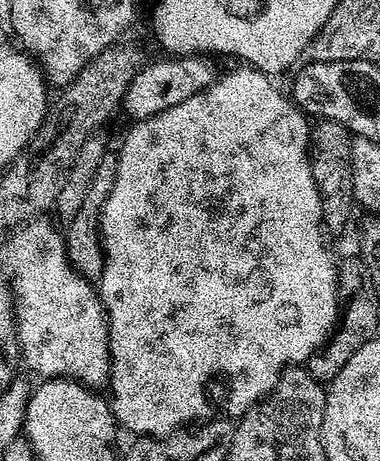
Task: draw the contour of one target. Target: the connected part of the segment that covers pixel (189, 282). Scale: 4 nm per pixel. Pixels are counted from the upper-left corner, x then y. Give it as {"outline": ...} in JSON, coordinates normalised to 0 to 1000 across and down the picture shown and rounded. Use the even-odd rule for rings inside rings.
{"outline":[[[632,148],[632,150],[634,150],[634,152],[613,152],[613,154],[608,154],[608,156],[605,156],[605,161],[592,161],[592,158],[584,158],[584,161],[582,161],[582,163],[579,163],[579,167],[574,167],[574,171],[571,171],[571,176],[568,176],[568,178],[558,178],[558,182],[555,182],[555,184],[550,184],[550,187],[547,187],[547,189],[545,189],[545,193],[539,193],[539,195],[537,195],[537,197],[534,197],[534,200],[524,200],[524,202],[521,202],[521,204],[516,204],[516,206],[513,206],[513,208],[503,208],[503,217],[482,217],[482,226],[461,226],[461,234],[439,234],[439,243],[418,243],[418,245],[416,245],[416,247],[411,247],[411,249],[408,249],[408,252],[397,252],[397,254],[395,254],[395,256],[389,256],[389,258],[387,258],[387,260],[376,260],[376,262],[374,262],[374,265],[363,265],[363,267],[358,267],[358,269],[350,269],[350,271],[342,271],[342,275],[345,275],[345,278],[342,278],[342,282],[339,282],[339,293],[334,293],[334,295],[332,295],[332,299],[329,299],[329,302],[324,302],[324,304],[321,304],[321,308],[318,308],[318,325],[316,325],[316,323],[311,323],[311,325],[308,325],[308,328],[305,328],[305,338],[308,338],[308,380],[305,380],[305,382],[303,382],[303,399],[300,399],[300,401],[297,401],[297,406],[295,406],[295,408],[292,408],[292,416],[289,416],[289,419],[287,419],[287,421],[284,421],[284,423],[282,423],[282,425],[279,425],[279,427],[276,427],[276,434],[274,434],[274,438],[268,438],[268,443],[266,443],[266,460],[263,460],[263,466],[261,466],[261,471],[263,471],[263,477],[266,477],[266,529],[268,529],[268,534],[274,534],[274,538],[276,538],[276,579],[274,579],[274,581],[271,581],[271,590],[268,590],[268,592],[266,592],[266,601],[263,601],[263,605],[261,605],[261,636],[263,636],[263,642],[266,642],[266,657],[268,657],[268,659],[274,659],[274,664],[276,664],[276,683],[279,683],[279,685],[282,685],[282,694],[284,694],[284,696],[287,696],[287,826],[284,826],[284,831],[282,831],[282,846],[289,846],[289,850],[292,850],[292,852],[297,852],[297,863],[295,863],[295,861],[292,861],[292,887],[295,887],[295,892],[297,892],[297,905],[300,905],[300,907],[305,907],[305,909],[308,909],[308,922],[311,922],[311,926],[316,926],[316,931],[318,931],[318,933],[321,933],[321,935],[329,935],[329,933],[342,933],[342,937],[345,937],[345,939],[350,939],[350,941],[361,941],[361,944],[350,944],[350,946],[368,946],[368,948],[371,948],[371,950],[437,950],[437,948],[439,948],[439,946],[442,946],[442,941],[463,941],[463,939],[466,939],[466,935],[468,935],[468,933],[474,933],[474,931],[479,931],[479,928],[487,928],[487,926],[495,926],[495,924],[497,924],[497,922],[500,922],[500,920],[529,920],[529,918],[537,918],[537,915],[539,915],[539,913],[542,913],[542,911],[558,911],[558,909],[563,909],[563,907],[568,907],[568,905],[574,905],[574,902],[589,902],[589,905],[595,905],[595,907],[600,907],[600,909],[605,909],[605,911],[624,911],[624,909],[632,909],[632,905],[634,905],[634,900],[637,900],[637,898],[647,898],[647,896],[650,896],[650,892],[653,892],[653,889],[655,889],[655,887],[661,887],[661,883],[663,883],[663,881],[674,881],[674,879],[676,879],[676,874],[679,874],[679,872],[684,872],[684,870],[687,870],[687,866],[689,866],[689,863],[700,863],[700,859],[703,859],[703,857],[708,857],[708,852],[713,852],[713,848],[718,848],[718,844],[721,844],[721,842],[724,842],[724,833],[726,833],[726,831],[729,831],[729,826],[732,826],[732,824],[734,824],[734,816],[737,816],[737,813],[739,813],[739,811],[742,811],[742,809],[745,809],[745,807],[747,807],[747,803],[755,803],[755,800],[761,800],[761,796],[766,796],[766,794],[792,794],[792,792],[795,792],[795,790],[803,790],[803,787],[811,787],[811,781],[813,781],[813,774],[816,774],[816,772],[821,772],[821,768],[829,768],[829,766],[834,766],[834,761],[837,761],[837,759],[842,759],[842,757],[845,757],[845,753],[847,753],[847,751],[853,751],[853,748],[855,748],[855,744],[858,744],[858,742],[863,742],[863,740],[866,740],[866,727],[868,727],[868,725],[874,725],[874,722],[876,722],[876,718],[879,718],[879,714],[882,714],[882,709],[884,709],[884,705],[887,705],[887,701],[889,701],[889,696],[892,696],[892,666],[889,666],[889,659],[887,659],[887,579],[889,579],[889,570],[887,570],[887,568],[884,568],[884,566],[882,566],[882,560],[879,560],[879,568],[876,568],[876,551],[874,551],[874,547],[871,547],[871,544],[866,544],[866,534],[863,534],[863,529],[861,529],[861,527],[855,527],[855,516],[858,516],[858,518],[861,518],[861,501],[858,501],[858,495],[855,495],[855,479],[853,479],[853,477],[850,477],[850,460],[847,460],[847,458],[845,458],[845,414],[842,414],[842,412],[837,412],[837,408],[834,408],[834,393],[832,393],[832,390],[826,390],[826,386],[824,386],[824,384],[821,384],[821,382],[818,382],[818,356],[816,356],[816,354],[813,354],[813,286],[816,286],[816,280],[818,280],[818,265],[816,265],[816,258],[813,258],[813,256],[811,256],[811,254],[805,254],[805,249],[803,249],[803,247],[800,247],[800,245],[797,245],[797,241],[795,241],[795,236],[792,236],[792,232],[789,232],[789,230],[784,230],[784,228],[782,228],[782,223],[779,223],[779,221],[774,221],[774,219],[768,219],[768,217],[763,217],[763,215],[761,215],[761,213],[758,213],[758,210],[753,210],[753,206],[750,206],[750,213],[753,213],[753,215],[750,215],[750,213],[747,213],[747,208],[745,208],[745,206],[739,206],[739,204],[737,204],[737,200],[734,200],[734,197],[729,197],[729,195],[726,195],[726,191],[724,191],[724,189],[718,189],[718,178],[721,178],[721,171],[718,171],[718,169],[716,169],[716,167],[711,167],[711,163],[703,163],[703,161],[692,161],[692,158],[687,158],[687,154],[684,154],[684,152],[671,152],[671,150],[663,150],[663,148]]]}

